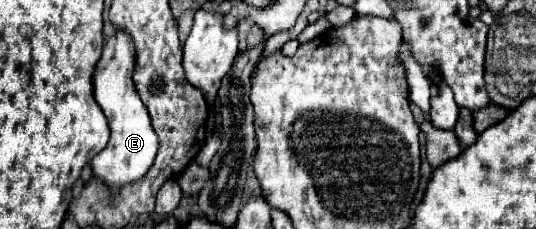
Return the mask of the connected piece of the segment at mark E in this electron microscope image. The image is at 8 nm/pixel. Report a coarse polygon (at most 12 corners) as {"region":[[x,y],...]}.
{"region":[[117,31],[93,73],[111,139],[93,177],[123,189],[159,149],[131,81],[133,41]]}

